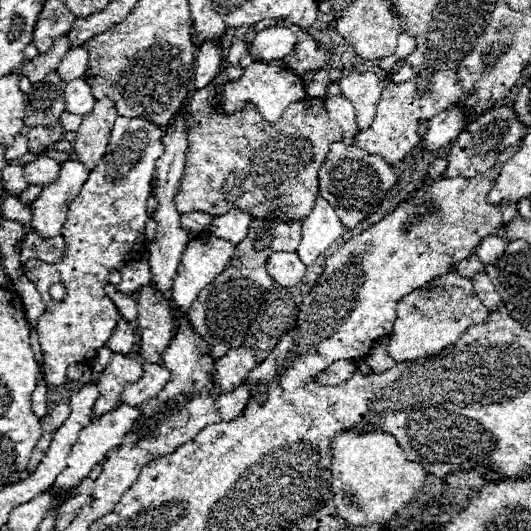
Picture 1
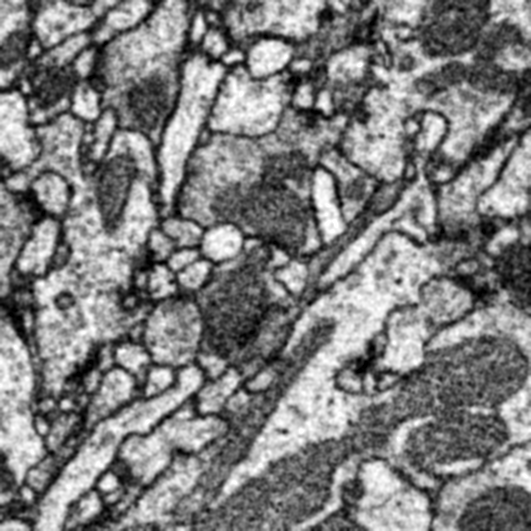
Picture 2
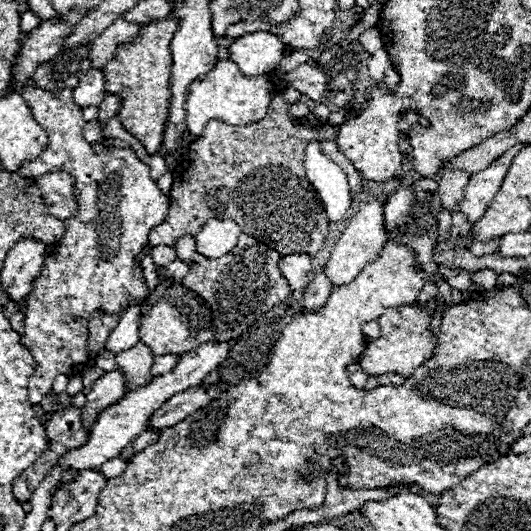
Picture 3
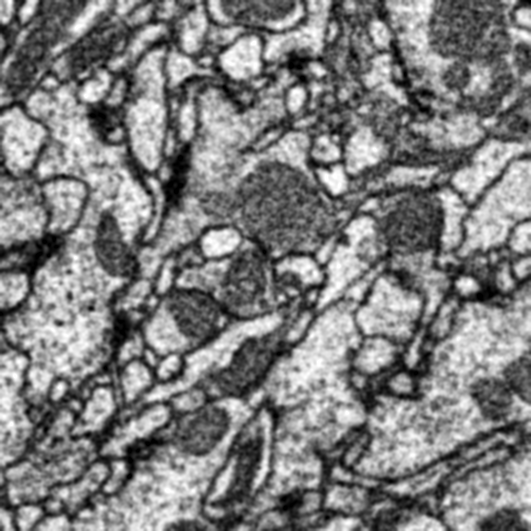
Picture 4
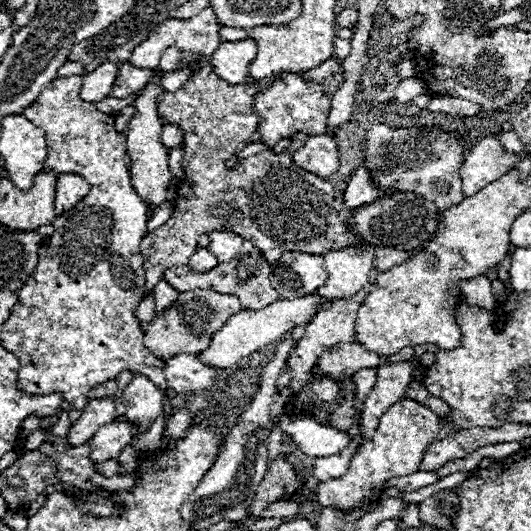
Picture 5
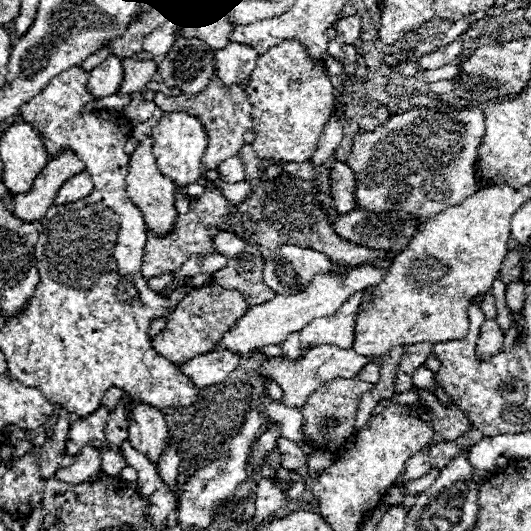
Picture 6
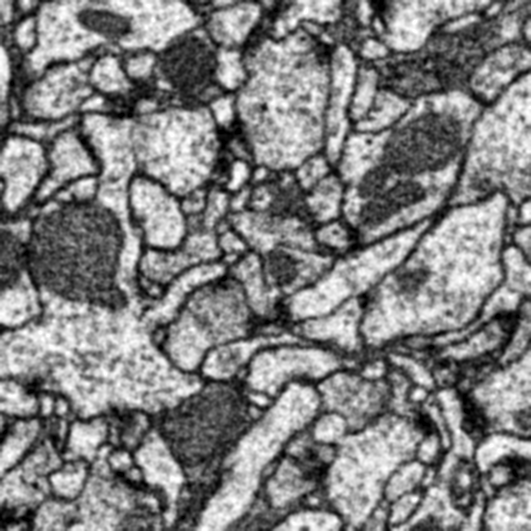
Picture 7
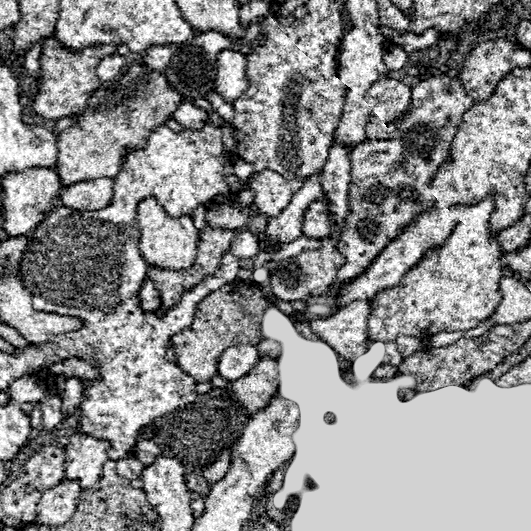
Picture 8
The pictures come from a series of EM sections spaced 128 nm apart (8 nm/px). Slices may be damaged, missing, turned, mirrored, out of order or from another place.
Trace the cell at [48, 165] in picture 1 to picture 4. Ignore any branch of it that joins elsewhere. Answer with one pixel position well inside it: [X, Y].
[65, 198]

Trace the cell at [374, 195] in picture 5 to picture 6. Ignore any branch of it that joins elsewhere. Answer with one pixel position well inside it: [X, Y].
[342, 179]

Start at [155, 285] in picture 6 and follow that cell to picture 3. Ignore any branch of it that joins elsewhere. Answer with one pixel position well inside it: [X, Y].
[245, 284]

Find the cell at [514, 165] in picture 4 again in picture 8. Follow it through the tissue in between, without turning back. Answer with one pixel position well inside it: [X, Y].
[456, 287]

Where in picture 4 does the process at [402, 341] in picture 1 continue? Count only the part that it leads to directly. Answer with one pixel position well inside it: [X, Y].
[377, 354]

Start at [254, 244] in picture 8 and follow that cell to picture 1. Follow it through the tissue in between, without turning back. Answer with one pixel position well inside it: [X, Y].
[234, 227]

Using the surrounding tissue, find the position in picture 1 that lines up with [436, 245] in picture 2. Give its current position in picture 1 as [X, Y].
[437, 253]

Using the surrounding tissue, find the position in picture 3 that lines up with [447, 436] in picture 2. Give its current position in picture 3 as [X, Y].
[448, 444]

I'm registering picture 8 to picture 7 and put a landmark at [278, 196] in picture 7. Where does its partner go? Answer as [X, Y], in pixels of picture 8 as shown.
[284, 202]

